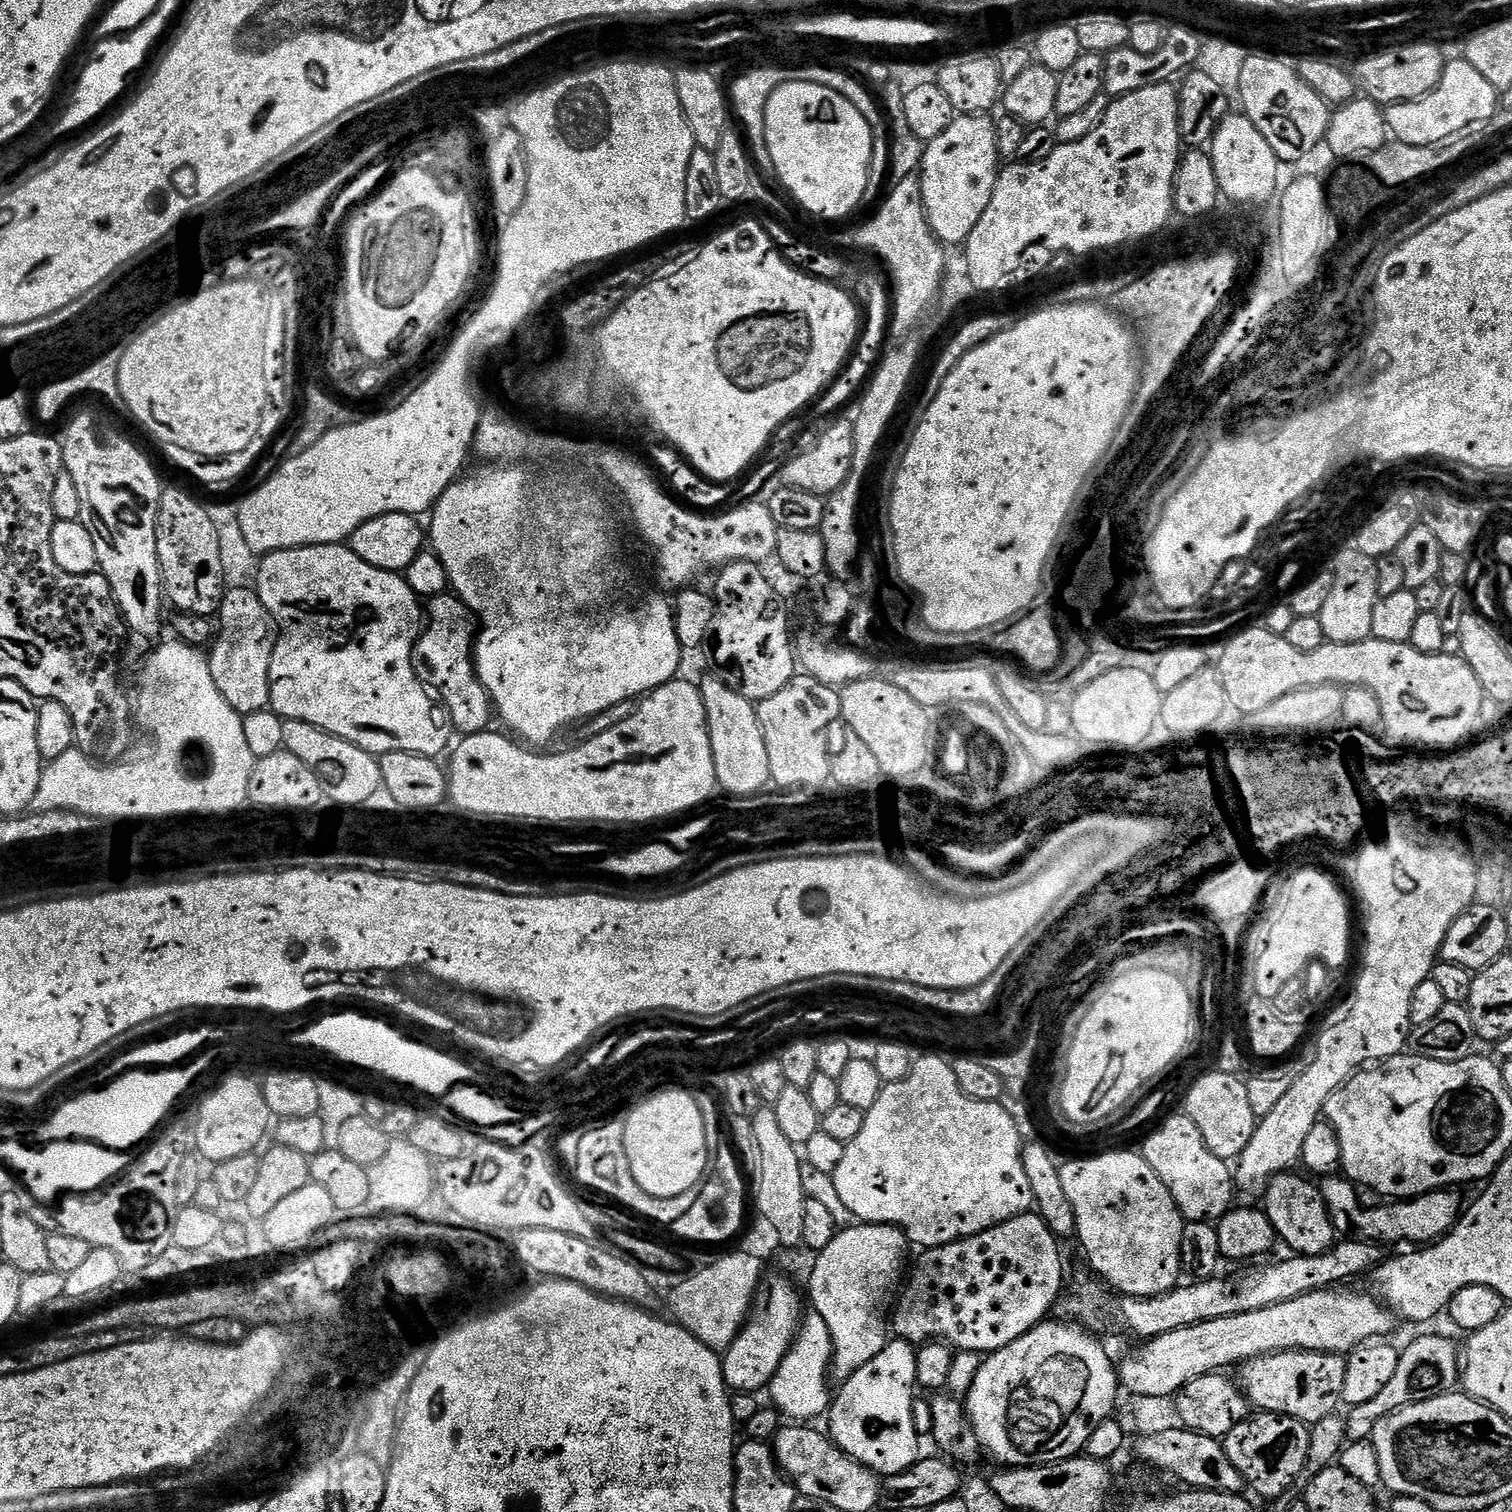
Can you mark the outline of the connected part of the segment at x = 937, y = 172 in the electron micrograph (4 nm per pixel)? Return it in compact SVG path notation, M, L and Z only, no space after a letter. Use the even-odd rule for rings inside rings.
M984 114L957 115L944 132L938 134L933 140L927 141L924 163L918 172L920 189L930 230L945 246L963 245L974 230L974 226L978 226L978 218L982 218L986 206L990 206L990 198L998 175L998 146L995 123L988 119L989 117Z

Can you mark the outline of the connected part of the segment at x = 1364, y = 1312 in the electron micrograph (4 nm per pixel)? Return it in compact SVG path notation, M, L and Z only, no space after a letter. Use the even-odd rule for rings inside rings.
M1339 1287L1326 1288L1323 1292L1311 1292L1306 1294L1302 1298L1294 1298L1290 1302L1282 1302L1278 1306L1266 1306L1262 1310L1250 1310L1246 1314L1230 1314L1230 1318L1214 1318L1213 1320L1207 1320L1206 1322L1198 1322L1194 1326L1189 1328L1183 1328L1182 1330L1174 1330L1170 1334L1162 1334L1161 1336L1155 1336L1153 1340L1141 1343L1140 1349L1137 1352L1132 1352L1124 1361L1119 1361L1118 1364L1118 1380L1128 1392L1132 1392L1133 1397L1149 1396L1149 1398L1162 1398L1175 1397L1177 1392L1180 1392L1190 1382L1194 1382L1194 1378L1202 1378L1203 1376L1210 1376L1219 1373L1221 1370L1228 1370L1224 1368L1235 1369L1237 1366L1244 1364L1248 1360L1253 1360L1259 1356L1269 1356L1275 1352L1291 1352L1293 1350L1299 1350L1301 1352L1334 1352L1337 1354L1347 1354L1353 1352L1355 1348L1360 1347L1361 1344L1367 1344L1375 1341L1377 1338L1388 1338L1388 1335L1392 1332L1392 1320L1394 1316L1391 1311L1375 1295L1369 1294L1367 1296L1364 1292L1340 1292Z

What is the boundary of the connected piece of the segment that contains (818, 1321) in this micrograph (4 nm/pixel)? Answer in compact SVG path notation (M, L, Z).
M809 1311L809 1316L803 1317L792 1341L788 1353L784 1355L782 1366L774 1374L772 1383L768 1385L767 1395L772 1395L771 1403L781 1417L792 1422L812 1422L815 1416L823 1417L830 1407L830 1369L832 1366L832 1335L822 1322L822 1318L815 1312Z

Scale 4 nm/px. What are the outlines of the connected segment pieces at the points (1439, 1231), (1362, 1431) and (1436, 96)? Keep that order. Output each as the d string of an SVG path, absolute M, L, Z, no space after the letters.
M1328 1178L1319 1185L1324 1195L1332 1224L1341 1237L1350 1240L1379 1242L1381 1245L1400 1244L1405 1240L1408 1246L1427 1246L1448 1235L1462 1215L1462 1203L1455 1191L1428 1192L1425 1196L1414 1196L1403 1202L1392 1202L1382 1208L1370 1208L1362 1203L1357 1185L1347 1178Z
M1420 1336L1402 1348L1398 1358L1398 1367L1390 1382L1370 1402L1362 1402L1351 1409L1346 1416L1346 1436L1349 1441L1366 1440L1371 1437L1374 1426L1391 1412L1405 1408L1408 1404L1417 1404L1435 1396L1445 1396L1453 1391L1462 1380L1462 1356L1458 1344L1444 1336Z
M1457 58L1457 60L1449 59L1445 63L1442 78L1438 86L1430 90L1430 94L1417 100L1387 105L1384 108L1384 117L1388 123L1391 139L1395 143L1435 148L1467 133L1472 130L1468 128L1474 127L1475 124L1487 125L1497 119L1501 104L1498 90L1490 86L1490 82L1486 82L1486 77L1475 66L1470 66L1468 60Z

